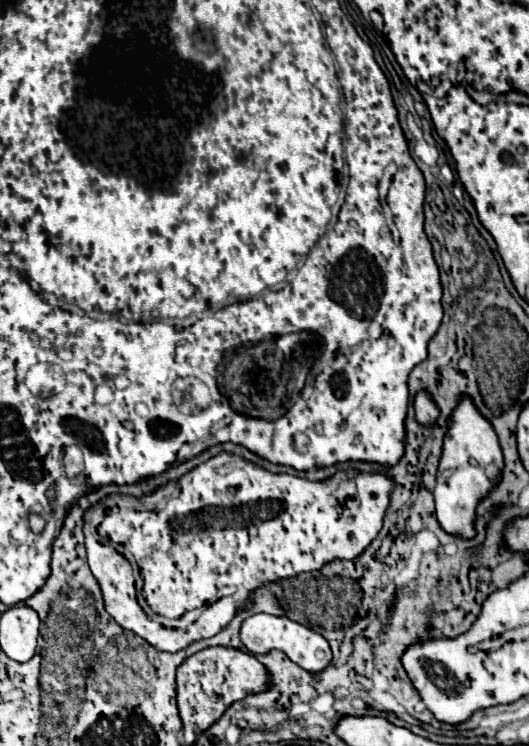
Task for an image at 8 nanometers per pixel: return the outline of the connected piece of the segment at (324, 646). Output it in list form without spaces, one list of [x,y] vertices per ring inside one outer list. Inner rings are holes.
[[[254,614],[250,618],[246,618],[240,626],[240,640],[242,644],[252,652],[252,654],[266,654],[270,652],[272,648],[276,650],[282,650],[292,662],[296,662],[300,668],[316,674],[316,672],[322,672],[330,660],[332,660],[332,652],[330,652],[330,646],[328,642],[316,634],[314,630],[302,626],[302,624],[296,624],[284,616],[270,616],[270,614]]]

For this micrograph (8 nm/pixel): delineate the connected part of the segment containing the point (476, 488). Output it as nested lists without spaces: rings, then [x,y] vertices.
[[[462,396],[460,404],[456,404],[456,408],[452,410],[452,420],[448,422],[448,432],[444,434],[444,448],[436,474],[434,500],[438,522],[446,532],[462,538],[472,538],[476,534],[476,504],[496,486],[504,468],[498,436],[488,420],[480,420],[484,420],[484,416],[480,416],[480,410],[472,404],[472,400],[468,400],[468,396]]]

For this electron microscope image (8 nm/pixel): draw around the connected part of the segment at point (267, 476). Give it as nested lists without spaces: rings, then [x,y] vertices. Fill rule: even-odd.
[[[218,454],[214,458],[210,458],[208,462],[200,464],[198,468],[194,468],[192,472],[184,474],[180,480],[176,482],[168,482],[166,486],[158,488],[154,494],[146,496],[146,498],[140,498],[136,500],[134,506],[138,508],[122,508],[118,506],[118,502],[130,502],[132,498],[120,498],[118,496],[112,496],[112,498],[106,498],[104,502],[98,504],[98,508],[90,508],[88,512],[102,512],[104,508],[102,506],[110,506],[110,502],[114,504],[112,508],[106,510],[106,516],[102,520],[102,524],[96,528],[96,530],[90,530],[90,520],[86,520],[84,524],[84,534],[86,534],[86,550],[88,550],[88,564],[90,564],[90,570],[94,574],[94,578],[98,580],[100,584],[100,590],[102,590],[102,598],[104,598],[104,610],[126,630],[132,630],[134,634],[142,636],[146,642],[150,642],[154,648],[158,650],[164,650],[164,652],[178,652],[182,648],[186,648],[188,644],[196,642],[196,640],[202,640],[202,638],[208,638],[208,636],[214,636],[216,632],[220,632],[232,618],[238,610],[250,606],[250,600],[248,600],[248,594],[254,592],[258,586],[262,584],[268,584],[268,582],[274,582],[274,580],[280,580],[280,578],[290,578],[290,576],[296,576],[300,572],[312,572],[312,570],[320,570],[326,562],[334,560],[334,558],[340,558],[340,560],[354,560],[358,558],[366,546],[376,538],[376,534],[380,532],[382,528],[382,518],[384,518],[384,512],[388,508],[388,502],[390,502],[390,492],[392,492],[392,486],[394,482],[386,476],[386,474],[364,474],[364,472],[358,472],[358,470],[346,470],[346,472],[338,472],[334,478],[330,480],[324,480],[324,482],[310,482],[310,480],[304,480],[304,478],[298,478],[298,476],[290,476],[290,474],[272,474],[264,468],[258,468],[254,464],[250,464],[248,460],[242,460],[238,456],[232,456],[232,454]],[[176,538],[180,538],[186,548],[180,548],[176,544]],[[116,546],[124,546],[128,552],[132,552],[142,568],[142,576],[144,576],[144,598],[148,602],[148,606],[152,608],[152,612],[160,618],[150,618],[142,606],[138,604],[138,596],[136,596],[136,588],[134,588],[134,578],[132,578],[132,568],[130,568],[130,562],[122,556],[122,552],[116,550]]]

